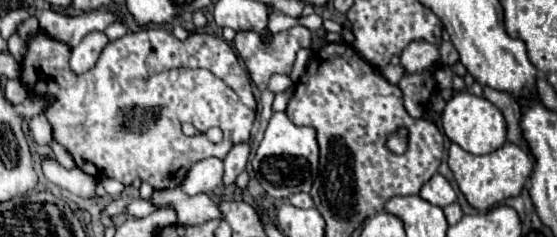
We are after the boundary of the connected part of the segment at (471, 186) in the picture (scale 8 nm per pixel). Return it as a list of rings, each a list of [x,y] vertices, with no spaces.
[[[506,141],[502,147],[498,147],[494,153],[488,153],[488,155],[472,155],[472,153],[464,151],[460,145],[450,143],[448,167],[454,173],[454,179],[460,187],[460,191],[464,193],[464,197],[468,199],[468,203],[474,209],[490,209],[496,203],[504,201],[508,197],[516,197],[520,193],[520,189],[532,175],[534,163],[520,145],[514,145],[510,141]]]

